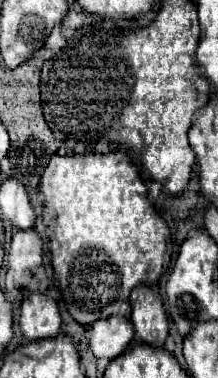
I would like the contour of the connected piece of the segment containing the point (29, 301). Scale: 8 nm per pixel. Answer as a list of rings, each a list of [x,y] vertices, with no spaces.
[[[30,295],[22,301],[20,329],[28,341],[56,337],[60,333],[58,303],[50,295]]]

